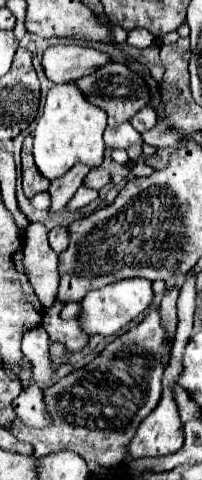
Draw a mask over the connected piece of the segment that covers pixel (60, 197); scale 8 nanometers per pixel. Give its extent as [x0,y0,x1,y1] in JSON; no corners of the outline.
[50,167,90,213]

